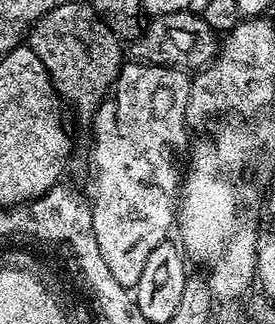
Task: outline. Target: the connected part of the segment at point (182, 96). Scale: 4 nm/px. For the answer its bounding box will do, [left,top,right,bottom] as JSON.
[84,62,189,289]

